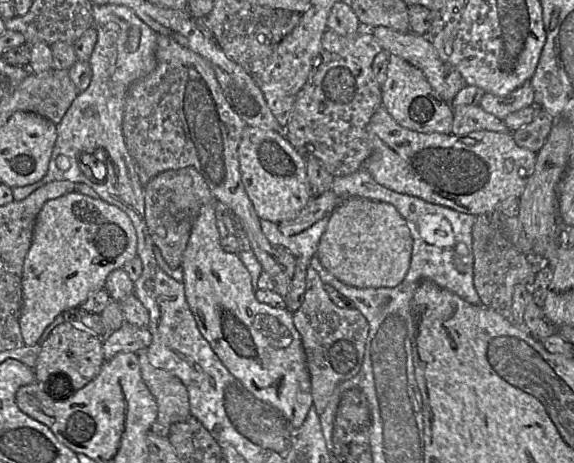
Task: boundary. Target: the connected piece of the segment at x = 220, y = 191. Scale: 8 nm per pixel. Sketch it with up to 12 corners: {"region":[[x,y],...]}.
{"region":[[157,35],[122,131],[148,178],[197,170],[285,300],[296,257],[242,183],[248,125],[212,66]]}

